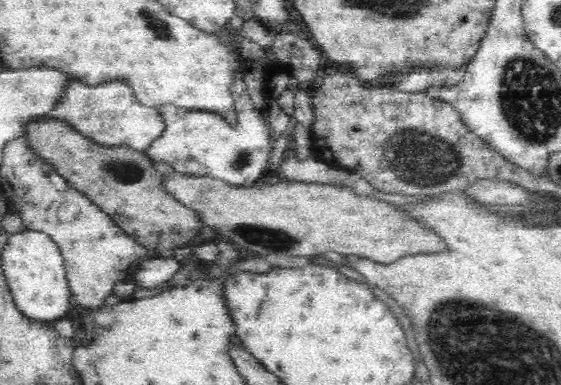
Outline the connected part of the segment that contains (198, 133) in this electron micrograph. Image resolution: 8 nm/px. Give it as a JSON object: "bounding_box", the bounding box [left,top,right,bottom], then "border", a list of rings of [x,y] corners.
{"bounding_box":[145,55,275,187],"border":[[[239,55],[236,68],[231,76],[231,94],[235,101],[235,122],[226,116],[199,108],[181,108],[174,104],[160,107],[165,128],[163,134],[151,144],[145,153],[152,160],[160,160],[170,165],[173,170],[187,175],[209,175],[224,180],[236,187],[252,187],[261,183],[261,178],[268,175],[268,160],[271,156],[275,139],[271,138],[272,128],[266,119],[266,108],[255,109],[253,100],[243,82],[245,60]]]}

